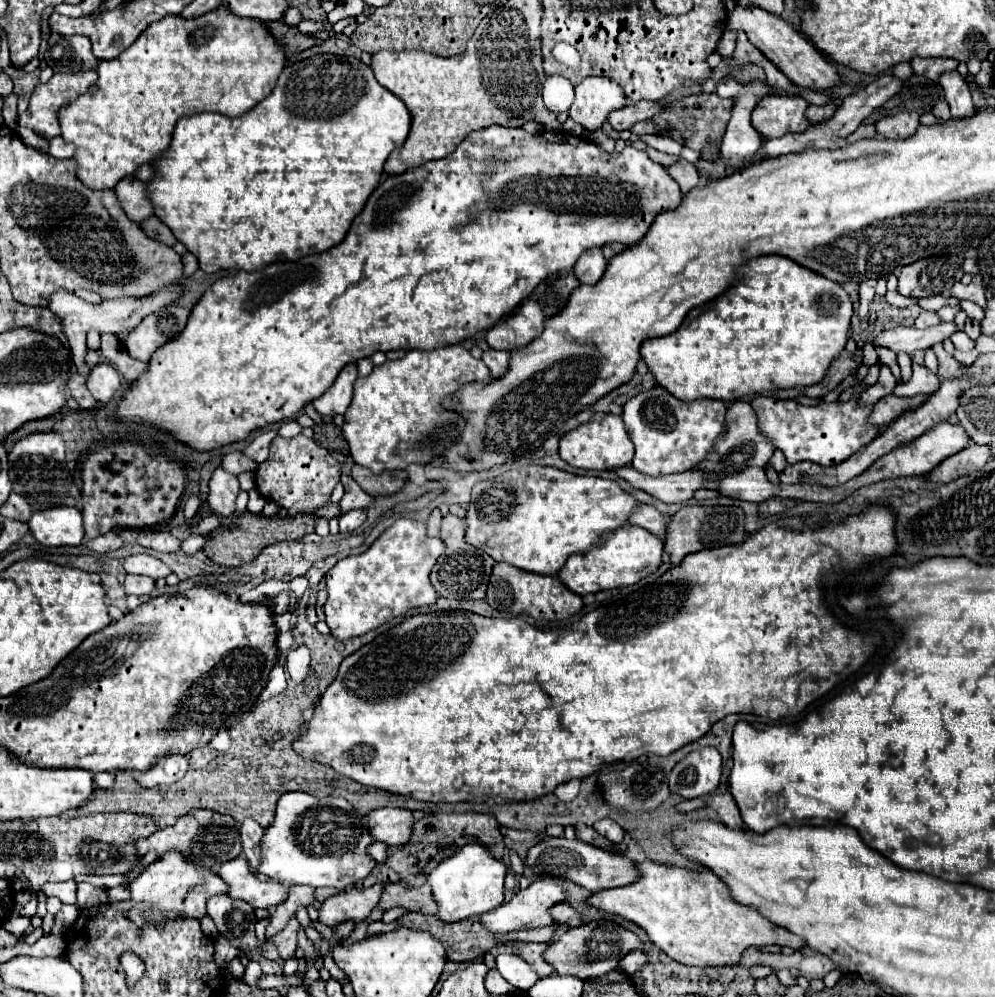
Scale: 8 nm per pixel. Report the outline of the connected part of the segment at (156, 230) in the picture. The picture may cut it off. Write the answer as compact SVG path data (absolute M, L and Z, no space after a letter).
M159 217L145 219L145 223L141 223L141 227L143 227L143 231L145 231L149 237L153 237L153 239L165 243L165 245L175 245L175 243L177 243L177 239L175 239L175 235L171 233L171 229L169 229L165 223L161 223Z

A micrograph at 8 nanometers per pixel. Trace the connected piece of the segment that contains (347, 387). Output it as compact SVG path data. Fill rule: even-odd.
M347 365L337 381L321 395L313 401L313 407L319 415L343 415L347 411L347 407L351 405L353 399L353 383L357 379L357 367L355 365Z

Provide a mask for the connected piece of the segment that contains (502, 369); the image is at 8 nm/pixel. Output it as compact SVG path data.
M491 349L491 351L483 353L483 361L491 369L493 379L503 377L507 373L507 369L509 369L509 353L505 353L505 351L493 351Z

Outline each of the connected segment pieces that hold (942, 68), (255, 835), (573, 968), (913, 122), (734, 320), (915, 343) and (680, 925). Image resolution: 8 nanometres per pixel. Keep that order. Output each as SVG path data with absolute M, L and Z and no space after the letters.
M925 57L911 59L913 71L917 75L923 75L923 77L933 79L933 81L937 81L947 71L955 71L957 65L959 65L959 61L955 61L955 59L925 59Z
M245 819L239 825L239 833L241 833L241 841L243 841L243 853L249 859L249 867L257 867L257 855L253 855L253 847L257 847L257 843L261 841L263 835L263 827L255 821L255 819Z
M601 919L599 923L589 921L579 927L569 927L561 935L561 939L547 945L545 961L549 965L553 965L559 975L573 975L573 977L579 977L585 981L589 977L597 977L597 975L603 975L605 971L615 969L619 959L633 949L645 951L643 941L639 941L639 937L635 933L623 929L621 925L617 925L609 919Z
M901 111L897 115L883 117L875 123L877 133L889 139L907 139L919 127L919 113L917 111Z
M767 255L747 263L737 285L729 287L715 301L691 309L675 333L647 339L641 345L641 357L657 383L677 399L695 401L701 397L719 397L733 403L739 397L767 393L771 389L793 389L821 383L833 359L845 349L851 315L851 297L839 283L833 283L815 271L807 271L791 259Z
M939 323L927 329L913 329L913 327L895 327L891 331L883 331L877 335L875 345L885 345L893 349L895 353L903 351L913 355L917 349L927 349L933 347L935 343L945 341L957 331L957 325L951 323Z
M649 859L639 863L637 871L639 871L637 881L633 881L625 887L597 891L587 899L587 905L597 907L599 911L605 911L605 913L619 915L619 917L635 923L637 927L641 927L647 933L647 937L653 945L657 945L661 951L665 951L671 959L675 959L679 963L697 965L697 967L709 967L709 965L725 967L725 965L735 965L747 947L763 947L763 945L777 943L777 945L787 945L787 947L799 949L805 945L805 941L801 937L771 923L757 909L737 903L733 899L729 887L711 871L689 871L689 869L681 869L675 865L661 865L661 863L655 863Z

